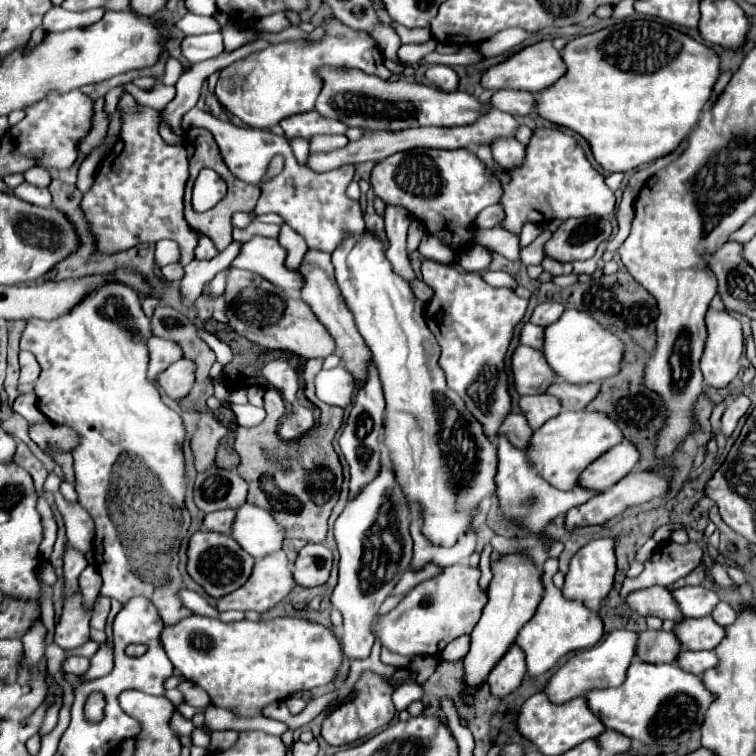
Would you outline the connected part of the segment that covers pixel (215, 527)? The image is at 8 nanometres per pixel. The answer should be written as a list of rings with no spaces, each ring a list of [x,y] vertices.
[[[221,509],[221,511],[207,513],[205,519],[203,519],[203,529],[229,535],[229,529],[231,529],[231,523],[233,523],[233,513],[235,513],[233,509]]]

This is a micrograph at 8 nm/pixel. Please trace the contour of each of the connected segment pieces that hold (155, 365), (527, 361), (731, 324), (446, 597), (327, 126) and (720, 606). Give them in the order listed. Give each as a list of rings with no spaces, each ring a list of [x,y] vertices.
[[[149,337],[147,339],[149,347],[149,371],[147,377],[149,381],[155,381],[155,375],[161,373],[161,369],[167,369],[173,361],[183,357],[181,347],[175,341],[165,341],[159,337]]]
[[[519,345],[511,357],[513,385],[519,395],[537,395],[555,381],[553,371],[549,369],[541,351]]]
[[[709,309],[707,317],[707,341],[701,357],[701,371],[705,385],[713,389],[725,389],[741,367],[743,353],[743,331],[741,323],[727,311]]]
[[[469,565],[445,567],[441,575],[413,587],[393,611],[377,615],[371,625],[375,639],[381,641],[381,647],[407,657],[441,655],[449,641],[463,633],[471,633],[481,617],[487,595],[479,589],[479,577],[479,569]]]
[[[317,111],[299,113],[297,117],[287,117],[281,121],[281,127],[285,131],[287,139],[311,139],[315,135],[333,135],[333,133],[345,133],[345,125],[341,121],[325,121]]]
[[[719,601],[719,603],[715,605],[715,609],[711,611],[711,617],[713,617],[713,621],[719,623],[719,625],[731,625],[731,623],[735,621],[737,613],[735,613],[735,609],[733,609],[731,605]]]

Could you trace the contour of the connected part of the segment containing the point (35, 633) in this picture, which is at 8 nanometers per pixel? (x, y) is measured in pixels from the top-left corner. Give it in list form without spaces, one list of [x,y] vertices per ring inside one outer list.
[[[39,617],[37,621],[33,621],[29,631],[21,637],[23,651],[25,651],[25,663],[23,665],[31,665],[43,657],[43,651],[45,651],[43,637],[45,637],[45,627],[43,627],[41,617]]]

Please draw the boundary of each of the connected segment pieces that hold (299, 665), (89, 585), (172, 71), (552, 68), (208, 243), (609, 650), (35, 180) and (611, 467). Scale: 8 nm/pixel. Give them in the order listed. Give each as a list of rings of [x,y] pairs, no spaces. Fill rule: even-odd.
[[[191,615],[173,627],[165,627],[161,637],[165,653],[169,655],[173,667],[185,679],[205,689],[215,707],[223,707],[237,717],[257,717],[267,705],[285,701],[297,691],[331,683],[337,677],[337,671],[343,661],[343,651],[337,635],[315,621],[299,617],[275,617],[267,621],[243,619],[243,621],[223,623],[213,617]]]
[[[87,565],[79,577],[79,589],[81,589],[81,597],[83,597],[83,609],[91,611],[95,599],[99,597],[99,589],[101,589],[101,575],[97,573],[95,565]]]
[[[170,56],[167,60],[164,75],[161,78],[161,83],[167,86],[175,86],[182,72],[183,67],[181,63]]]
[[[543,39],[539,43],[523,47],[521,51],[517,51],[509,59],[485,69],[483,75],[481,75],[481,85],[485,89],[491,89],[491,91],[515,89],[537,93],[547,89],[549,85],[553,85],[563,73],[565,73],[565,65],[563,65],[563,61],[559,57],[559,51],[553,49],[549,39]]]
[[[199,234],[199,243],[195,249],[195,259],[209,260],[218,255],[218,251],[214,248],[212,241],[205,235]]]
[[[621,629],[621,631],[609,633],[607,639],[603,639],[597,647],[579,651],[573,657],[569,657],[565,661],[565,665],[561,665],[557,669],[557,673],[551,675],[551,679],[547,681],[543,693],[547,695],[547,699],[553,705],[561,705],[561,703],[565,703],[573,697],[581,697],[587,689],[621,685],[621,681],[625,679],[625,673],[627,673],[627,665],[635,657],[635,643],[637,643],[637,633],[633,633],[633,631]]]
[[[33,167],[33,169],[25,171],[23,177],[25,177],[25,181],[29,181],[31,185],[37,185],[37,187],[47,187],[51,183],[49,171],[47,169],[41,169],[41,167]]]
[[[621,441],[619,445],[603,453],[597,461],[587,465],[581,471],[577,485],[581,489],[603,493],[605,489],[613,487],[621,477],[625,477],[635,467],[637,459],[639,451],[633,445],[629,445],[629,441]]]

